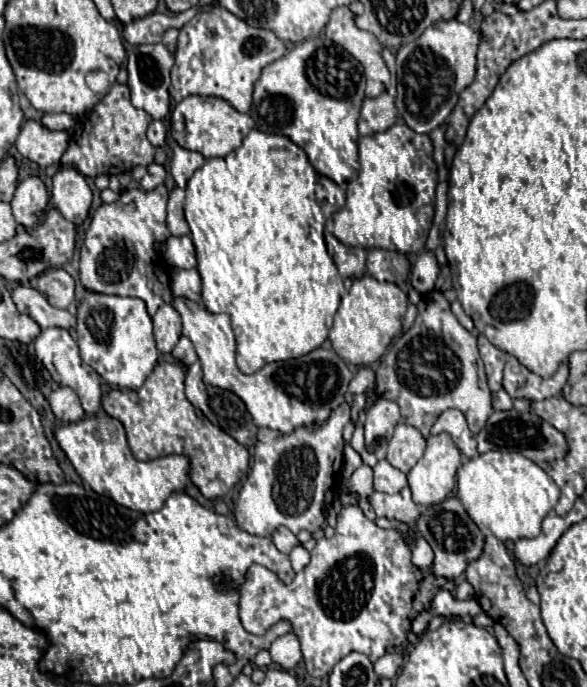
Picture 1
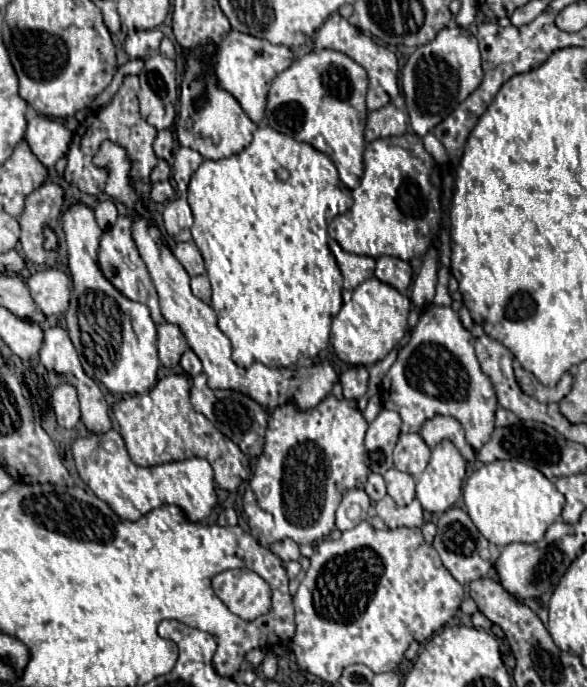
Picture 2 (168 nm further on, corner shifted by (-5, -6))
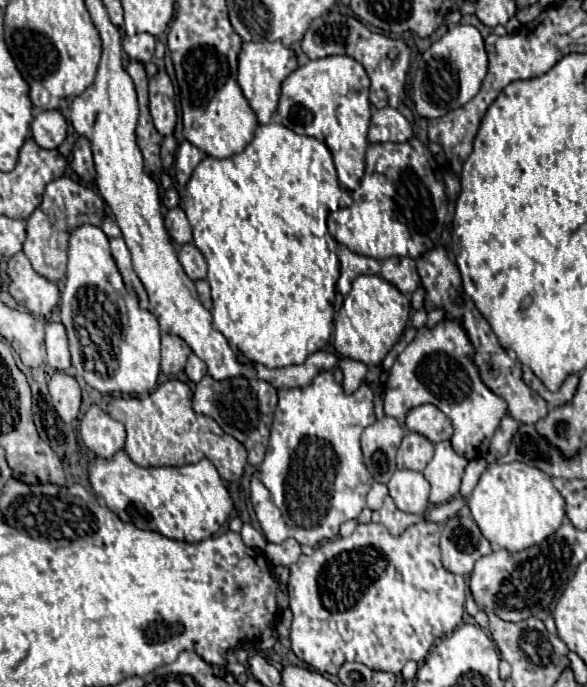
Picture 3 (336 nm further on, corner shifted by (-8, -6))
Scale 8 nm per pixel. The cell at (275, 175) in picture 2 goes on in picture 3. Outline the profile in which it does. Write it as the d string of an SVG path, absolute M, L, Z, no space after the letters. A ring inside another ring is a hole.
M260 124L256 128L254 140L244 148L244 152L230 156L230 158L212 158L206 156L192 172L190 182L186 184L186 194L182 198L182 208L188 216L188 222L192 226L192 234L194 234L194 244L196 248L204 254L206 262L208 262L208 284L212 290L212 318L214 318L214 328L220 330L226 340L234 346L238 346L238 350L252 362L264 364L266 368L282 368L282 366L290 366L290 364L300 364L304 362L312 352L320 350L332 334L332 318L334 318L334 296L336 296L336 278L340 276L340 264L338 264L338 256L336 252L330 250L328 241L336 241L328 233L327 218L328 215L343 207L348 207L353 200L349 191L343 189L337 178L334 162L332 162L332 154L330 150L322 144L322 142L312 138L312 136L300 136L296 132L292 132L290 128L282 126L282 124Z

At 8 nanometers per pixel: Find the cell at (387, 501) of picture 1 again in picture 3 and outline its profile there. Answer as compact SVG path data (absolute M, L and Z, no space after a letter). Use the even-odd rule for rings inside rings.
M390 496L384 498L384 504L380 508L380 524L388 528L388 532L392 536L400 536L408 526L420 522L422 516L416 516L416 514L404 514L402 510L398 510L392 502Z

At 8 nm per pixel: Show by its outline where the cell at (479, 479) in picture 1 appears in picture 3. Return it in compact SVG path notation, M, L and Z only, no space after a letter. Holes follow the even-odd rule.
M522 462L488 466L468 498L470 512L484 538L492 548L508 552L526 550L554 534L562 524L564 504L566 502L554 488L550 476L536 466L524 466Z

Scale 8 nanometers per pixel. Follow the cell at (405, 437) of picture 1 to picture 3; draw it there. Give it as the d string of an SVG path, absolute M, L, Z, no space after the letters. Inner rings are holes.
M406 432L398 448L396 462L398 462L398 468L422 472L424 466L432 460L432 454L434 454L434 444L426 436L418 432Z

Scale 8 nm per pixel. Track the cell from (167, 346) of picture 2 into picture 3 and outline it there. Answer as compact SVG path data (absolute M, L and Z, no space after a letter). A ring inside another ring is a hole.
M162 334L162 372L172 378L186 366L186 358L190 354L190 346L174 336L174 334Z

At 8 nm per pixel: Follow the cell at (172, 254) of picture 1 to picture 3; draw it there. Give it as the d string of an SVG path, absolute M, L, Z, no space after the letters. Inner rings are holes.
M190 242L190 244L184 244L180 248L180 254L178 254L178 260L184 268L184 272L188 274L190 280L204 280L206 278L206 260L204 256L200 254L200 250Z

